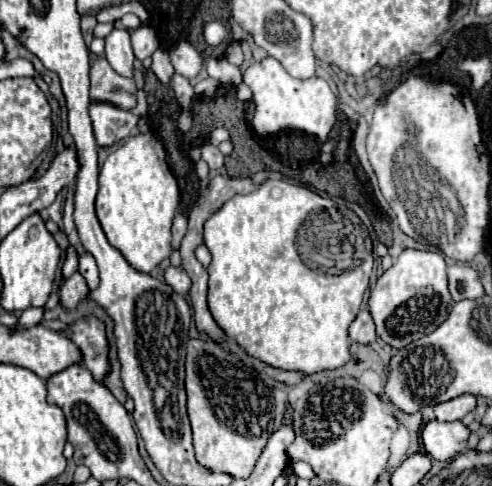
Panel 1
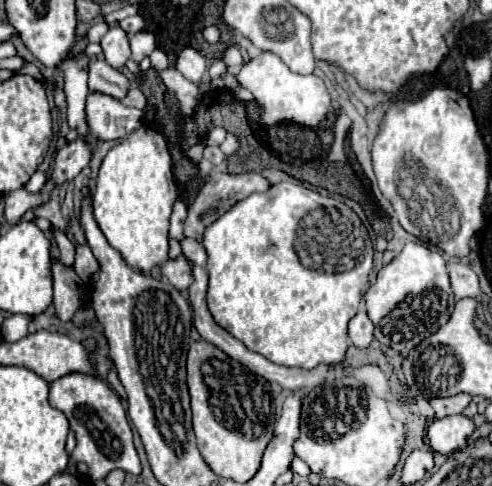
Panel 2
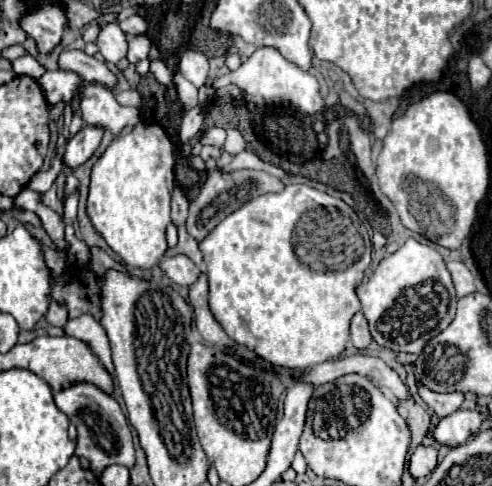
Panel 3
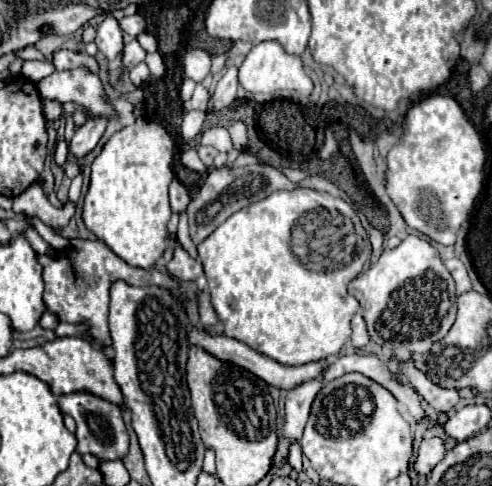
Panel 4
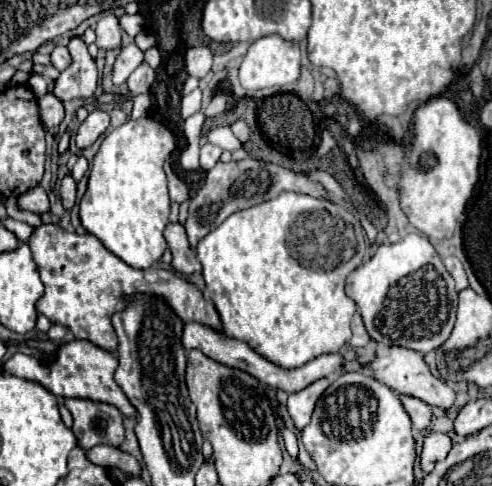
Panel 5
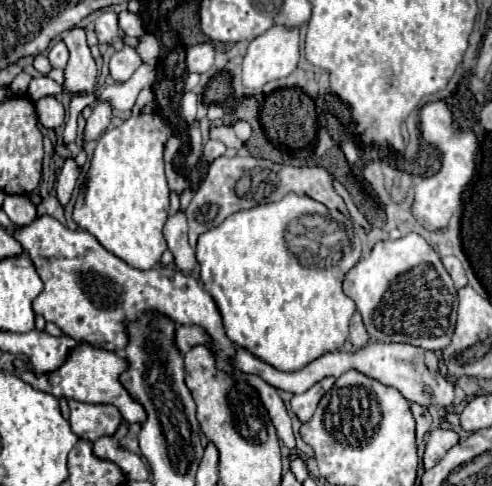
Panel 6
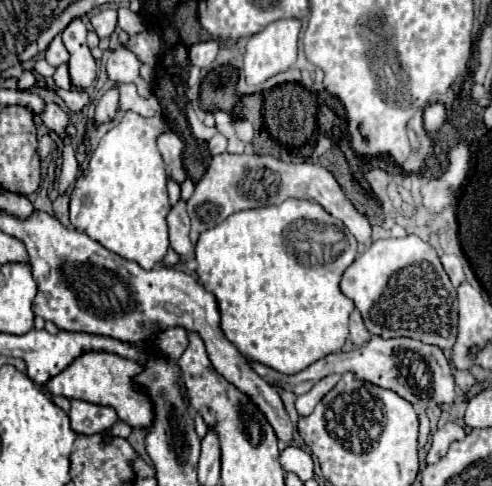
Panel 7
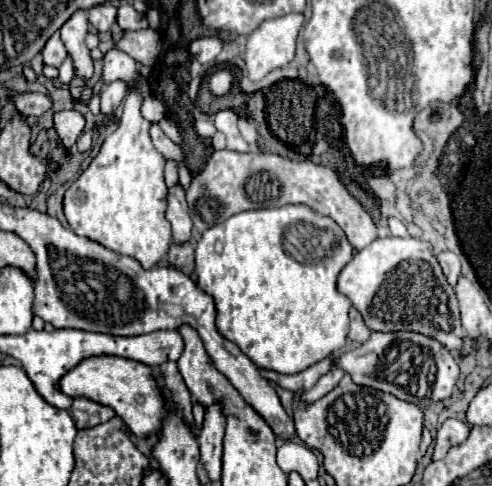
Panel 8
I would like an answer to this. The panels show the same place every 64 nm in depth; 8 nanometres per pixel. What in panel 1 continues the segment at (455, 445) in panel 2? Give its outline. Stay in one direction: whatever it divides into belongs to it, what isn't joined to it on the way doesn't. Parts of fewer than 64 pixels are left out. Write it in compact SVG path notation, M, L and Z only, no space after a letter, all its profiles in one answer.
M430 420L422 430L422 444L430 458L452 460L464 450L468 436L470 430L460 420L456 422Z

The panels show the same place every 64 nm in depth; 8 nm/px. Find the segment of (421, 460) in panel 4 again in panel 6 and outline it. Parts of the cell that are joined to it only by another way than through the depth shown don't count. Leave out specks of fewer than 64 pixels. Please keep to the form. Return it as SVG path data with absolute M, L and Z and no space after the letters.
M444 428L432 430L430 432L430 440L426 444L426 452L424 452L424 466L426 466L426 470L432 468L458 440L460 440L460 436L454 430L444 430Z

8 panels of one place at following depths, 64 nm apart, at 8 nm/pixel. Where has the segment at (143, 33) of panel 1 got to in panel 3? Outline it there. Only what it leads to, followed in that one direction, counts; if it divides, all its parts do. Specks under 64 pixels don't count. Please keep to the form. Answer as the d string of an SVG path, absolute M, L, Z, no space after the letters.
M132 36L128 42L128 62L136 64L144 58L148 58L148 48L150 48L150 40L146 36Z

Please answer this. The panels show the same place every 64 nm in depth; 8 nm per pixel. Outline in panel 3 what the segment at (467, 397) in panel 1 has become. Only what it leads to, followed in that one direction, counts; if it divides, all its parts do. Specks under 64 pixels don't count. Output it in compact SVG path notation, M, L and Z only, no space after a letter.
M420 380L416 382L418 384L418 390L420 390L420 398L434 410L436 416L448 416L452 414L454 410L460 408L462 400L464 400L464 394L462 392L448 392L448 394L436 394L432 392L430 388L424 388L424 384L420 384Z

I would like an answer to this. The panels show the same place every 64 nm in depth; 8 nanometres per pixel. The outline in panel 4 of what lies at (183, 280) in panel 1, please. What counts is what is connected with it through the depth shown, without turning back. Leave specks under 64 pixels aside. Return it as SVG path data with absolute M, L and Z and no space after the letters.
M174 238L172 240L174 246L174 258L166 264L168 272L178 278L178 280L196 280L202 276L202 264L198 260L194 260L184 248L182 244Z

